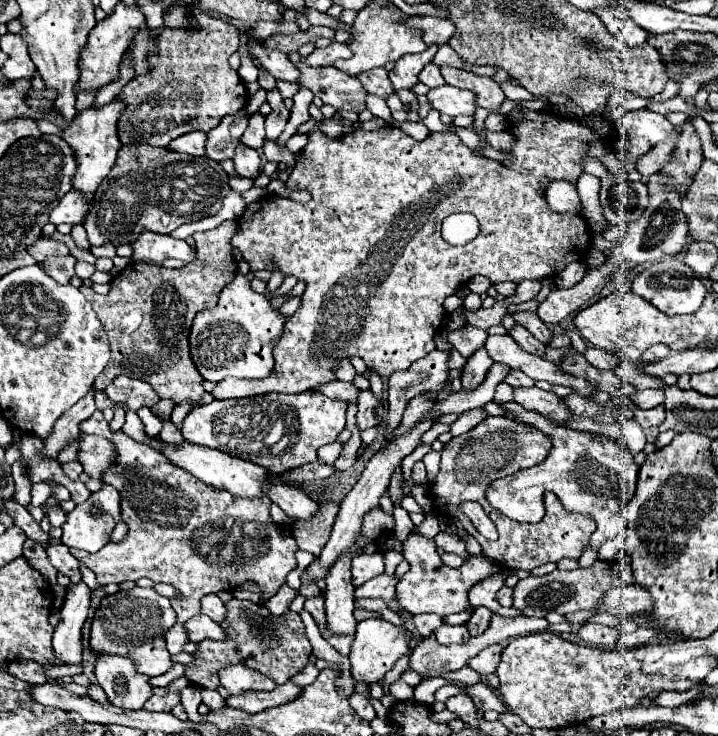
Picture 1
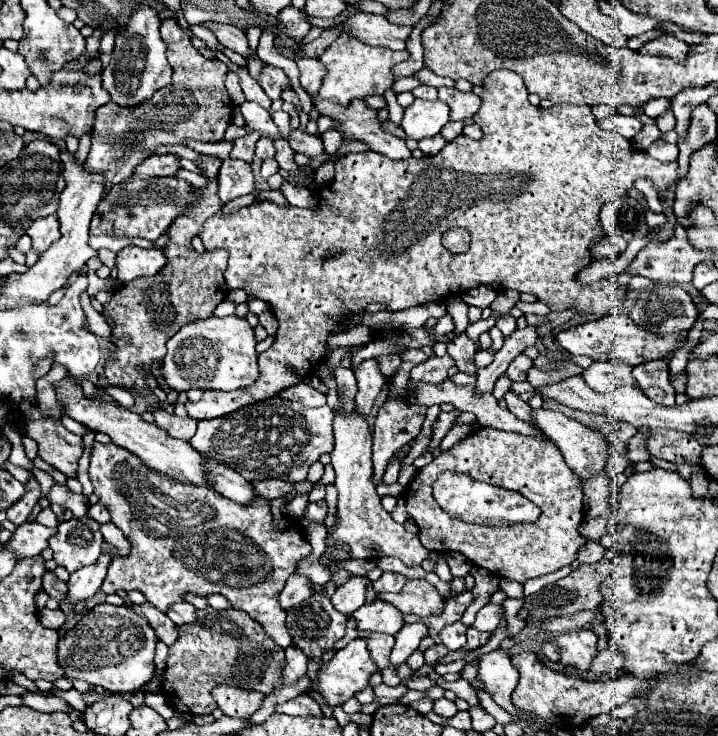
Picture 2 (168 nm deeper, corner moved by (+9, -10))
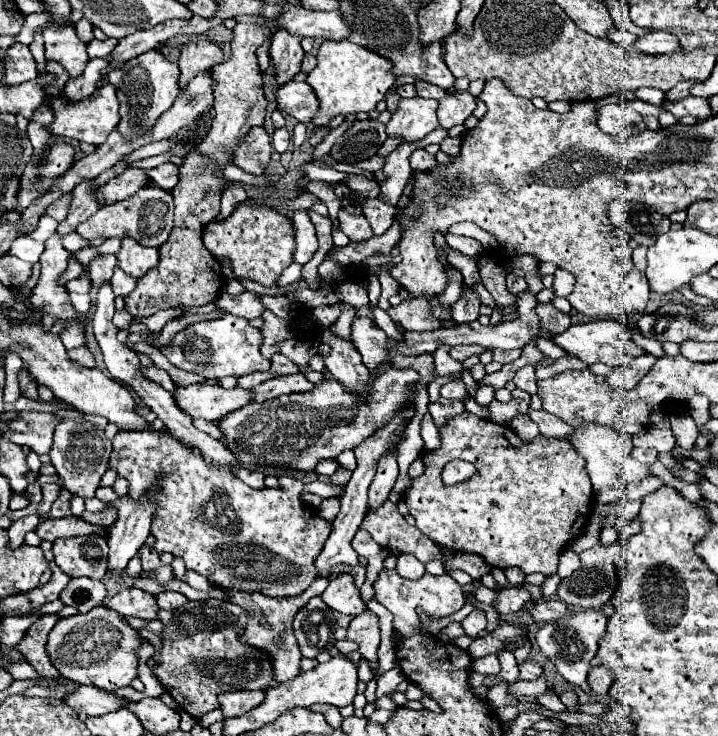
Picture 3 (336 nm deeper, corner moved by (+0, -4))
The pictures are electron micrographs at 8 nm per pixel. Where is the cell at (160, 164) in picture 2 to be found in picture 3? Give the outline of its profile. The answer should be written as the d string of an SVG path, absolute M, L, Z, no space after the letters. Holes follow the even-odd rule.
M129 167L125 173L121 173L119 177L107 181L101 187L101 201L109 203L117 203L133 193L137 193L139 189L147 187L151 183L151 179L147 177L147 171L141 167Z

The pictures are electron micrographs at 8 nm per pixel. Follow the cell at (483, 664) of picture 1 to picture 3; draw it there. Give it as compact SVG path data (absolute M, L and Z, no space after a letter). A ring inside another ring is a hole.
M531 659L517 663L517 667L519 667L519 679L537 679L543 673L543 667Z

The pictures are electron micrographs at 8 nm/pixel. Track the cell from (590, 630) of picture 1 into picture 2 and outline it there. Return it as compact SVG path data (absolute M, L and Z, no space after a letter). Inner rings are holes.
M576 629L548 639L548 643L558 647L560 663L578 671L590 669L590 663L596 657L596 641L598 637L590 629Z

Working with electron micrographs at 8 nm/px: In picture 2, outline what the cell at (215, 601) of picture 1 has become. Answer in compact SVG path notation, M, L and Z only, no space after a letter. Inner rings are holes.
M180 601L180 603L174 603L174 605L166 611L166 615L168 615L176 625L180 625L180 623L194 623L194 621L196 621L196 607L192 607L192 605L186 603L186 601Z

